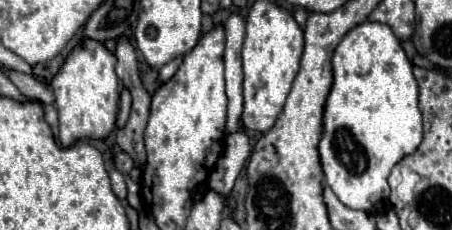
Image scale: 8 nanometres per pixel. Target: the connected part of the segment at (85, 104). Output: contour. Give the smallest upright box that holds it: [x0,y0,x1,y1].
[51,41,119,147]

